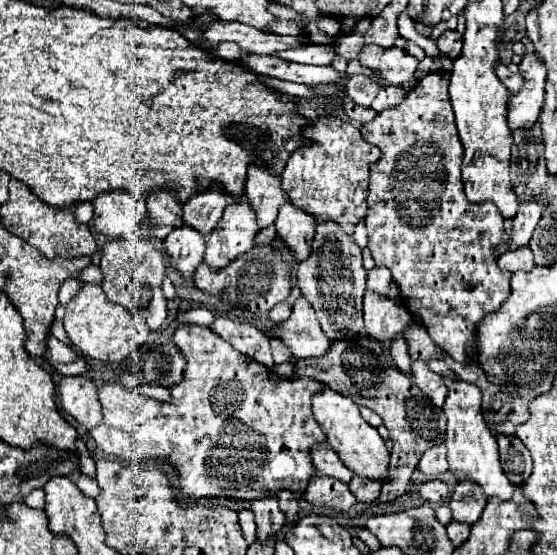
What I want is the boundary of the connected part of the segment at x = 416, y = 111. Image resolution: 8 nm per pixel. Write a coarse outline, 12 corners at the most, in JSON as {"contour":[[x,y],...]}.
{"contour":[[448,71],[362,125],[368,249],[458,363],[510,297]]}

